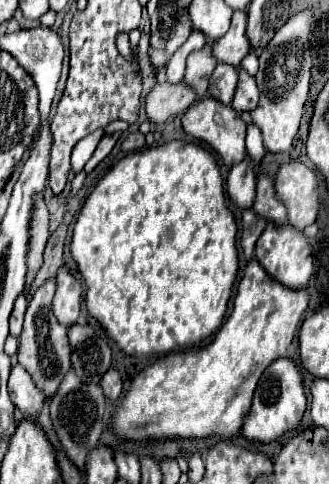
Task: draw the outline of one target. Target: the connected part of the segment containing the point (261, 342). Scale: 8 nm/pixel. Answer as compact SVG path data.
M248 261L244 269L244 277L238 285L238 293L234 299L234 309L228 321L220 327L214 339L196 349L196 351L178 351L168 353L158 359L154 365L142 369L132 381L130 391L126 393L122 405L114 417L114 431L122 439L166 439L166 437L208 437L220 435L222 439L230 439L242 427L242 417L246 409L250 409L254 387L262 375L262 371L278 357L286 357L288 345L298 333L304 311L308 309L310 295L304 289L292 289L268 275L268 271L256 261Z

